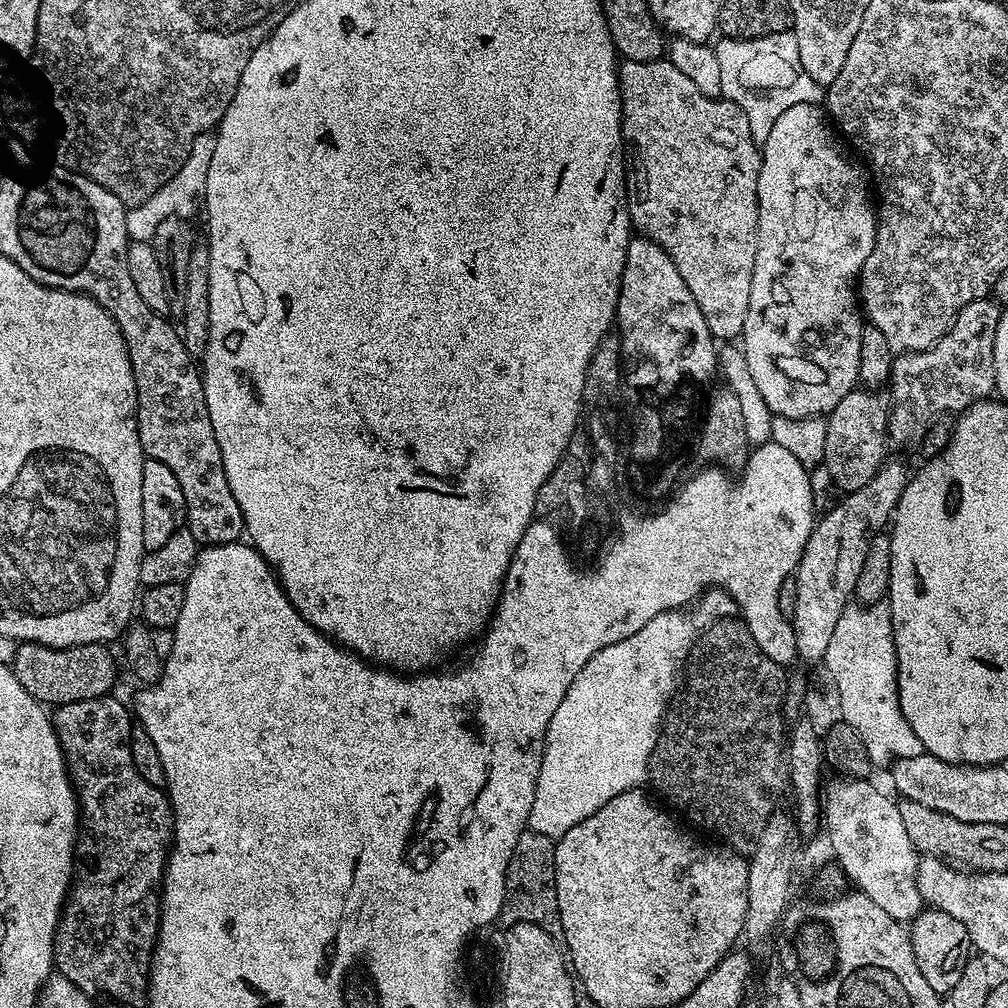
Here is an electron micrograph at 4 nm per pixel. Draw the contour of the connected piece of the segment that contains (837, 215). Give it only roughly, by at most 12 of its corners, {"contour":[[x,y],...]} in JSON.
{"contour":[[823,107],[762,141],[742,349],[773,417],[853,391],[869,173]]}

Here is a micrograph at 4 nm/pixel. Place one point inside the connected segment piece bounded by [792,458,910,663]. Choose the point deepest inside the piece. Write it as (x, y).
(830, 565)

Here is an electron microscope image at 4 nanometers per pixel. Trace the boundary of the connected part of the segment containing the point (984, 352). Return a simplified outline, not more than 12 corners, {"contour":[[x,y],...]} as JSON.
{"contour":[[970,302],[921,352],[893,359],[888,444],[996,387],[1001,309]]}

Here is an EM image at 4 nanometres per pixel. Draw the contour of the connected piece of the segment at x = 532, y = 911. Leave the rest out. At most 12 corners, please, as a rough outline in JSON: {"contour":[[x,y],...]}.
{"contour":[[520,833],[506,904],[517,921],[559,925],[553,837]]}

